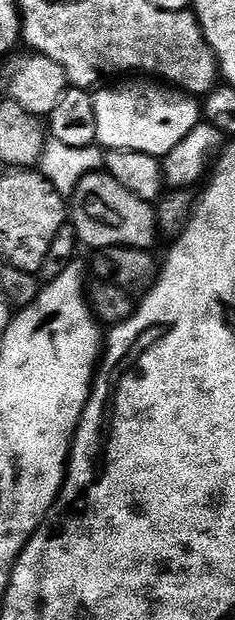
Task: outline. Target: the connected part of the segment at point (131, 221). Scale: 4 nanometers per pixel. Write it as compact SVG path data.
M106 172L87 174L77 184L69 197L69 222L75 237L95 250L104 250L110 246L132 246L138 250L154 247L157 239L155 224L155 206L133 196L129 188L124 188Z

